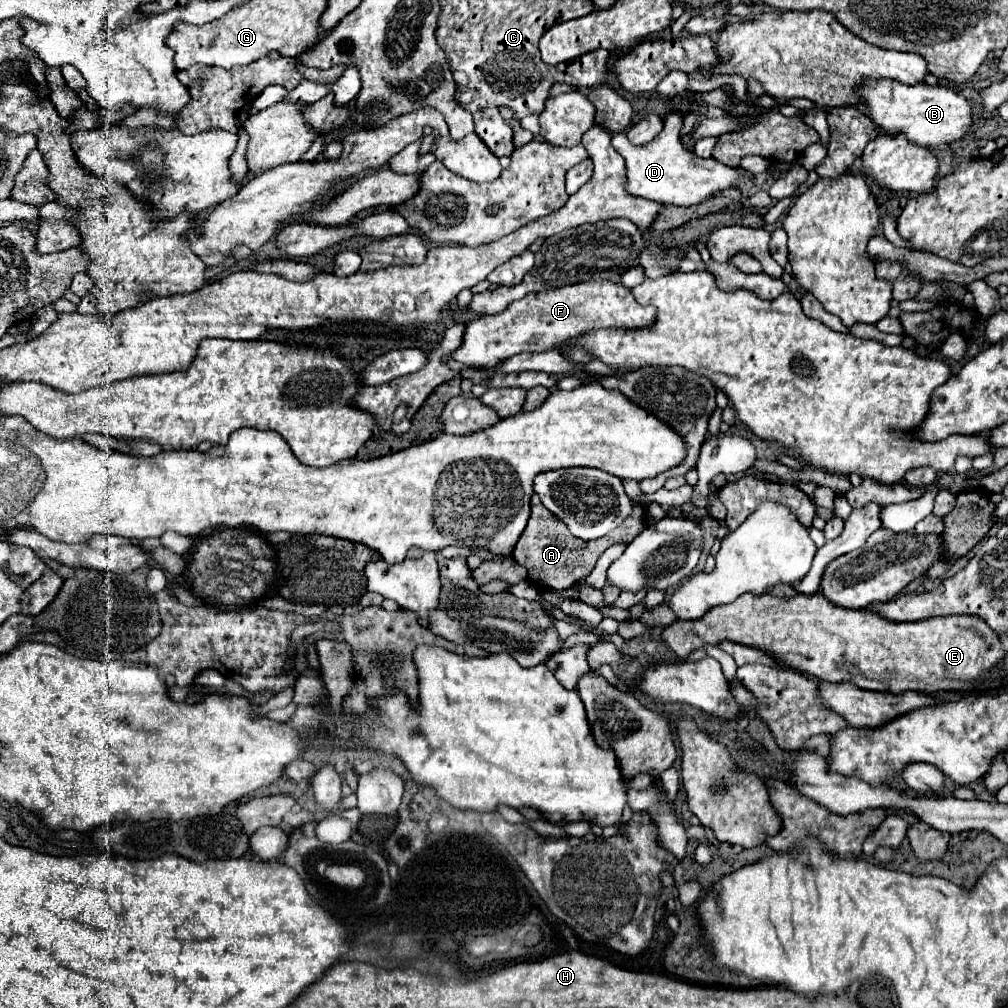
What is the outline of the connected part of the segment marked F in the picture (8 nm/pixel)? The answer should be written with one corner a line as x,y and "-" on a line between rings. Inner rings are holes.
611,280
581,282
527,294
525,298
511,302
499,314
479,316
467,322
463,342
451,354
451,358
473,368
495,368
507,358
521,352
561,350
569,340
575,340
591,330
601,328
639,330
653,326
655,320
657,310
653,310
651,306
637,304
631,294
631,288

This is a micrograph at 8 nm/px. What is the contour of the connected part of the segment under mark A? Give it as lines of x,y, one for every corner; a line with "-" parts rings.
533,494
533,498
531,498
529,526
521,534
521,538
519,538
519,542
517,542
515,550
513,550
513,558
515,558
517,564
521,564
521,566
527,568
527,578
535,586
563,590
563,588
569,588
571,584
583,580
593,570
593,566
597,564
599,556
611,544
617,544
617,542
629,544
639,534
639,530
645,528
645,516
647,516
645,514
645,506
643,504
633,504
633,514
629,514
629,518
625,518
625,522
617,530
613,530
607,536
601,536
597,540
585,542
585,540
575,538
569,532
569,528
541,504
539,496

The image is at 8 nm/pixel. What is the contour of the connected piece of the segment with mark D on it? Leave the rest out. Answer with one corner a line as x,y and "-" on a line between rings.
669,114
665,118
663,132
651,140
645,146
635,146
627,140
625,132
613,134
611,144
615,150
625,158
627,166
627,184
625,190
631,196
647,198
659,204
675,204
675,206
695,206
705,202
711,194
735,186
741,176
745,176
745,170
741,168
729,168
713,158
699,158
691,150
687,150
681,140
677,138
677,128
681,128
683,116
681,114

